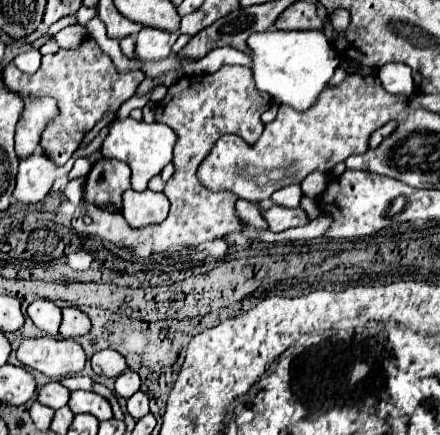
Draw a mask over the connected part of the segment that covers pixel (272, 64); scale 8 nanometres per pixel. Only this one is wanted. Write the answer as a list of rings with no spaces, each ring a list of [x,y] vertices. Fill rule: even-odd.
[[[268,30],[264,34],[252,34],[248,46],[252,48],[252,72],[258,90],[268,92],[278,104],[288,104],[298,112],[304,112],[318,102],[320,94],[328,88],[330,78],[340,64],[336,48],[322,30]]]

